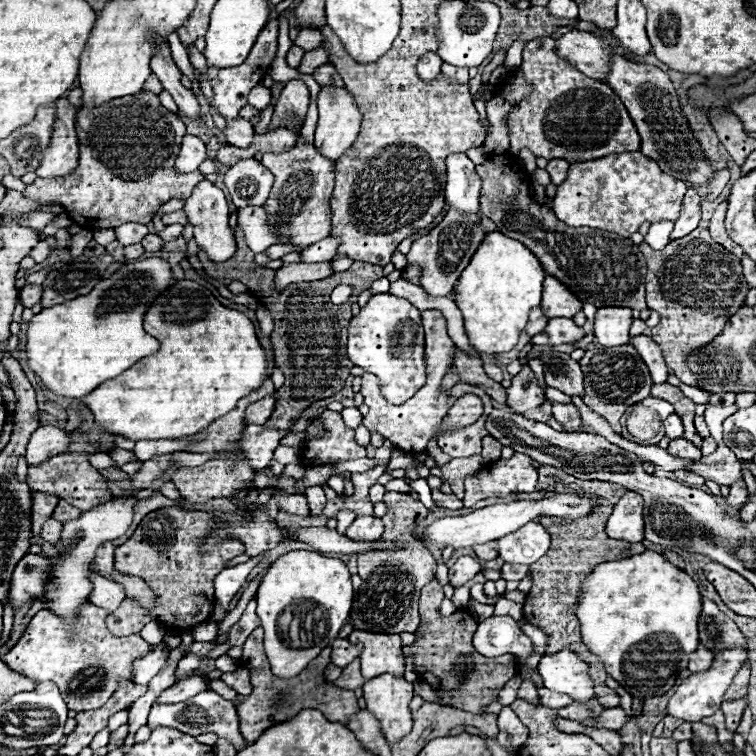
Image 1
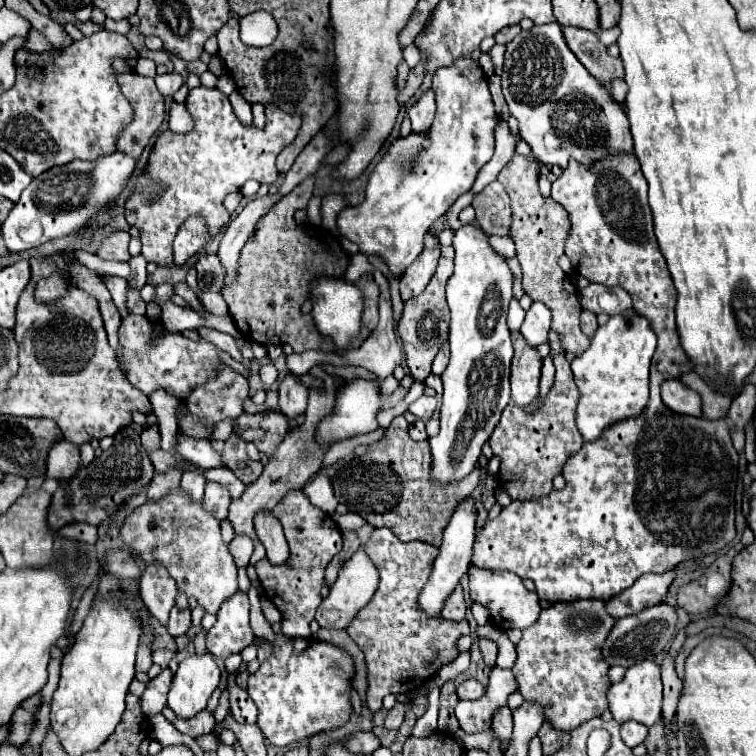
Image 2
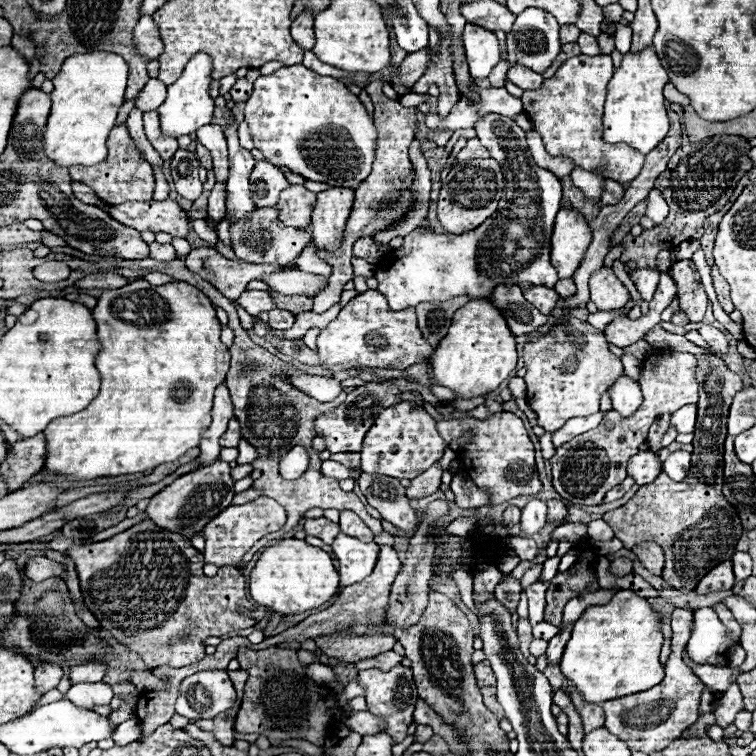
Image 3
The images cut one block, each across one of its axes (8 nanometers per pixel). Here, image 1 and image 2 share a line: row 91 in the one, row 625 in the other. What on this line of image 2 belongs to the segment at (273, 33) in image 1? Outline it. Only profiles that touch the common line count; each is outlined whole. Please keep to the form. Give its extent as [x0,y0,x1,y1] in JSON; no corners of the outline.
[206,590,256,658]

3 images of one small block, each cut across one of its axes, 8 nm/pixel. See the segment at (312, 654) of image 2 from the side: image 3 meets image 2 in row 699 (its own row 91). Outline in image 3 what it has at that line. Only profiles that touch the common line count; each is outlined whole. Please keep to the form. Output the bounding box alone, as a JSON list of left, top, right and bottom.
[244,64,378,188]

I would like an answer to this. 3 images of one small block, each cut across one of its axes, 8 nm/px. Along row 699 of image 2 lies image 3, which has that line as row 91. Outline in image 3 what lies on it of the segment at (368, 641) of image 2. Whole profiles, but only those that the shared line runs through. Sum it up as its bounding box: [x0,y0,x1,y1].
[314,78,418,314]

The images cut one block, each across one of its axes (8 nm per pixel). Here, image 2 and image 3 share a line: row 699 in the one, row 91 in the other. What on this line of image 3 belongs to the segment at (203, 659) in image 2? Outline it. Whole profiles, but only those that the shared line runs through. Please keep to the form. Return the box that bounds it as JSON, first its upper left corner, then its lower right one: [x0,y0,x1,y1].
[156,52,214,138]

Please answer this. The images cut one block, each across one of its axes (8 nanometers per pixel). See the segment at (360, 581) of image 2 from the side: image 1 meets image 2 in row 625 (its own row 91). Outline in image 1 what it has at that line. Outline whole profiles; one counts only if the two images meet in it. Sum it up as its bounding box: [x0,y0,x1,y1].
[314,86,362,160]

